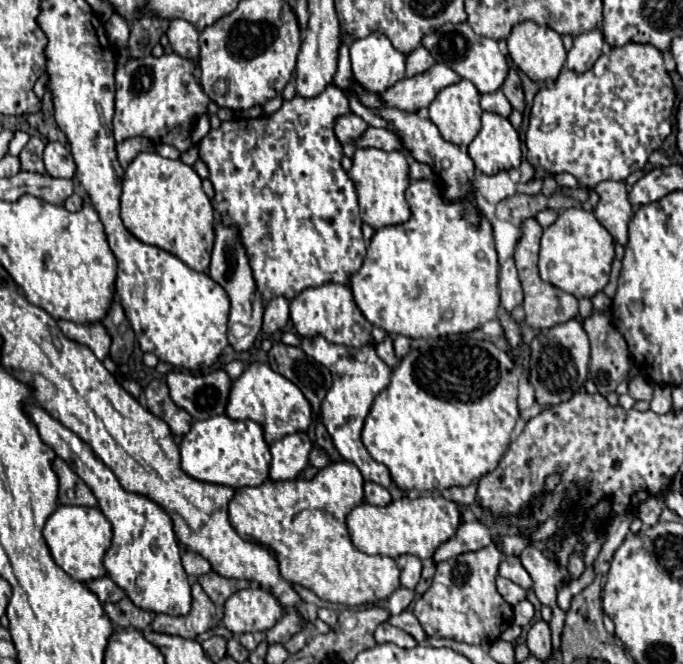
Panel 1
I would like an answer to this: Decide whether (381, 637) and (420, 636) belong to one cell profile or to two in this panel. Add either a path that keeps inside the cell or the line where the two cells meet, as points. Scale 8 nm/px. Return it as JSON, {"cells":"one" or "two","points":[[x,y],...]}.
{"cells":"two","points":[[388,621],[394,627],[398,627],[398,629],[402,629],[402,631],[412,635],[419,644]]}

